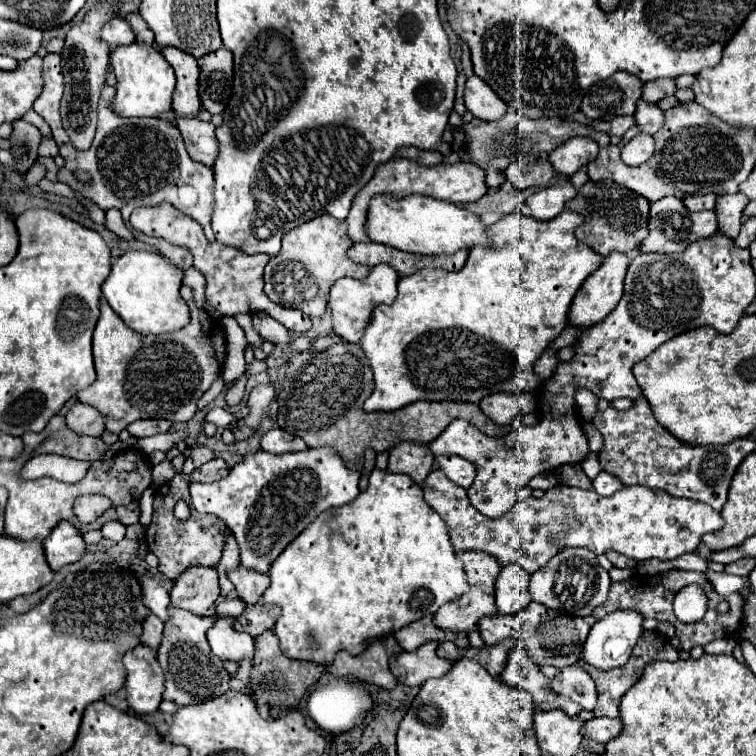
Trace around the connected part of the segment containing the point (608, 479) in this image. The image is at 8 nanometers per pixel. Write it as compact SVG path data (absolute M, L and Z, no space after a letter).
M600 471L598 477L592 481L592 487L598 491L598 495L604 495L604 497L610 497L612 493L616 493L618 489L624 487L624 483L616 477L616 475L610 475L610 473L604 473Z

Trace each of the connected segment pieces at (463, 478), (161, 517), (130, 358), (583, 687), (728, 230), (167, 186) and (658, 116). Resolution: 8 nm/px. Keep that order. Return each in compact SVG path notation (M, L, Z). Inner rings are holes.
M440 455L440 457L436 457L436 463L438 463L440 471L444 471L444 475L448 479L452 479L456 485L460 485L464 489L468 489L472 485L476 469L466 459L462 459L458 455Z
M212 459L204 463L202 467L194 469L194 473L174 475L168 483L160 485L154 493L154 517L146 531L146 547L158 557L158 571L166 575L168 579L178 579L180 573L190 565L204 565L204 567L216 567L222 557L224 547L224 529L226 525L222 519L214 515L202 515L192 509L192 515L188 521L178 521L172 513L178 499L184 499L190 505L190 483L214 483L228 475L228 467L224 459Z
M184 285L182 299L190 303L192 321L178 331L152 335L152 349L148 349L150 337L132 331L114 309L100 299L100 319L94 329L94 365L96 381L78 393L78 401L88 403L104 413L106 429L120 433L132 421L138 419L170 419L188 421L196 413L198 399L210 389L212 381L222 373L226 351L226 337L220 321L212 319L208 311L198 309L194 303L194 291Z
M566 667L562 669L560 677L554 679L552 689L560 695L566 695L568 699L580 703L584 709L592 711L596 705L596 687L590 679L590 675L582 667Z
M742 193L734 195L720 195L716 201L716 215L718 215L718 225L720 233L724 233L730 239L736 239L740 227L742 227L742 211L748 203L748 197Z
M48 53L44 57L42 69L44 69L44 89L34 103L34 111L52 127L54 141L60 147L60 155L66 163L64 169L58 171L58 181L70 185L74 191L78 191L86 199L94 201L102 211L118 209L122 213L126 227L132 233L136 233L136 231L130 227L128 217L136 207L154 207L162 201L168 201L174 207L178 207L178 211L182 211L184 215L198 221L204 229L206 239L214 241L214 233L210 229L210 215L214 209L214 205L212 205L214 203L214 175L212 175L212 169L190 159L180 131L164 119L118 117L112 111L114 87L106 85L102 91L102 105L98 111L96 139L86 153L80 153L72 147L72 143L68 143L68 135L60 121L58 107L60 107L60 99L62 99L62 91L64 91L60 55ZM178 143L180 143L180 149L178 149ZM76 169L90 173L92 181L80 183L72 175L72 171L76 171Z
M640 99L638 111L634 117L636 117L636 125L640 127L640 131L648 135L654 135L664 125L664 111L656 103L650 103L644 99Z

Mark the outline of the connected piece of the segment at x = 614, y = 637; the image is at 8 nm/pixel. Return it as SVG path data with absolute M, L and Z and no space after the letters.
M638 611L608 613L590 629L582 659L602 671L624 665L632 655L640 631L644 631L642 623L644 617Z

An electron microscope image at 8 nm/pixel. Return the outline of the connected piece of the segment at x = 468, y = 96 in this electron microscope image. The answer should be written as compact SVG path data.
M472 75L466 81L466 89L464 89L464 103L466 109L482 121L496 121L506 113L506 103L490 89L490 85Z

